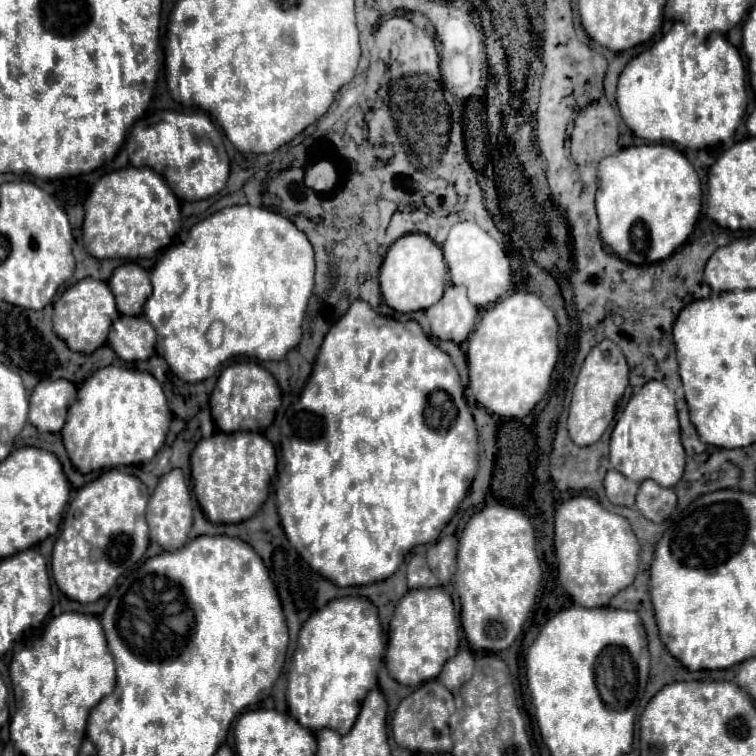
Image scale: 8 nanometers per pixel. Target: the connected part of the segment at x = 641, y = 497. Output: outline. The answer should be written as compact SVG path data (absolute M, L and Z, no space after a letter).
M653 480L641 482L637 492L637 508L647 520L661 524L671 516L675 504L677 504L677 496L673 490L661 488Z

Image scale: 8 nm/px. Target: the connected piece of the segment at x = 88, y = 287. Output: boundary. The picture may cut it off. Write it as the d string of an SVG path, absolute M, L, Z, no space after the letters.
M83 278L81 282L67 288L53 306L55 306L53 312L55 334L61 340L65 340L65 344L73 352L83 352L83 354L91 354L97 348L101 348L107 342L107 334L113 320L119 318L119 312L115 308L115 298L107 282L93 280L93 278Z

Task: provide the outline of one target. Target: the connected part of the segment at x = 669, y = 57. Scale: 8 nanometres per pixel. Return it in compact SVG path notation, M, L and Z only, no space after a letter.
M675 20L673 28L661 40L625 66L617 86L617 106L625 124L635 132L635 136L647 142L673 142L693 150L727 142L733 138L747 108L745 66L739 50L727 40L726 34L701 34L689 24Z

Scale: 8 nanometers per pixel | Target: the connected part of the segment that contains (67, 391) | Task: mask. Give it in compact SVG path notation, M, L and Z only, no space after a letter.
M41 380L29 398L29 422L39 432L59 432L75 396L77 388L69 380Z

